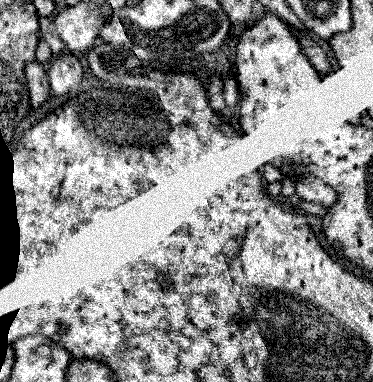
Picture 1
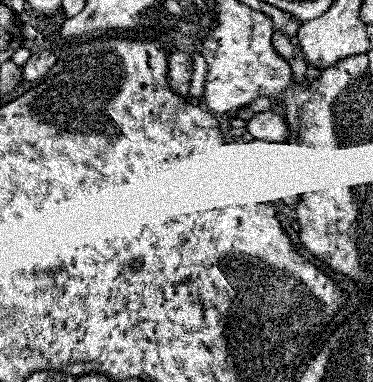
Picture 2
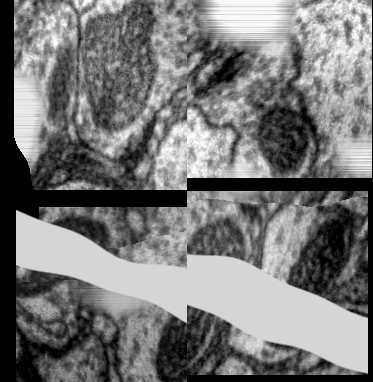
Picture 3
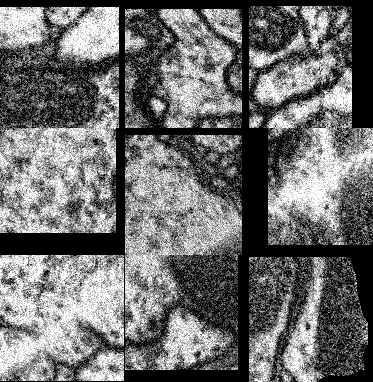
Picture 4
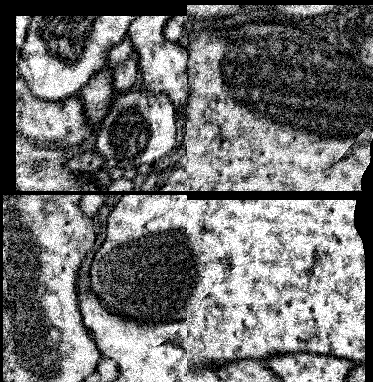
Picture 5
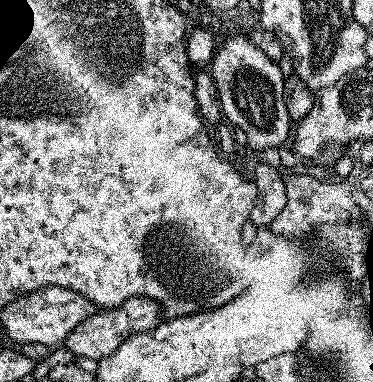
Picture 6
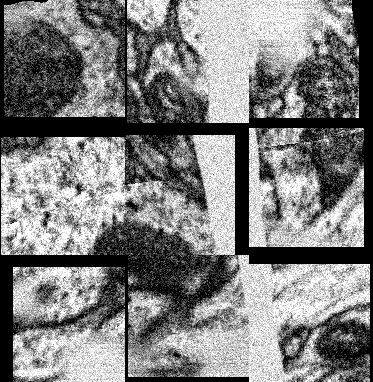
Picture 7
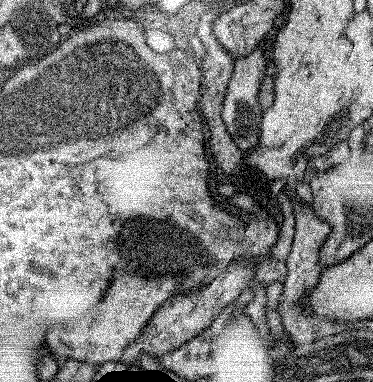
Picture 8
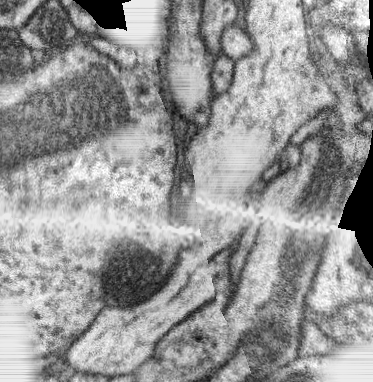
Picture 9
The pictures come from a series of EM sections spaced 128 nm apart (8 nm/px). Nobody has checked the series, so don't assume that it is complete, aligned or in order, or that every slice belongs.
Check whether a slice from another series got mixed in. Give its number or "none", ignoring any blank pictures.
3

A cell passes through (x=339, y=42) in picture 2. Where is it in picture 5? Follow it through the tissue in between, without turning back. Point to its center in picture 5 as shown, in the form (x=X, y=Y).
(x=62, y=125)

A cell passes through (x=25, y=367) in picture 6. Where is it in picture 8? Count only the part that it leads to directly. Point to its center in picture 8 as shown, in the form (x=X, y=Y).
(x=73, y=374)

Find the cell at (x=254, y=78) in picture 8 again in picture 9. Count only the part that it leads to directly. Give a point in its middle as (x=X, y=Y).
(x=217, y=13)

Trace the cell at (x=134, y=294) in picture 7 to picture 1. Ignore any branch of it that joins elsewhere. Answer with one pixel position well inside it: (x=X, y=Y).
(x=86, y=379)

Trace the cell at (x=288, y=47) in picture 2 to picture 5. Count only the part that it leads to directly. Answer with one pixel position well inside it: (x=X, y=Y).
(x=124, y=74)

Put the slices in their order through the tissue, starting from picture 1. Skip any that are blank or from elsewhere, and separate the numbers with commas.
1, 2, 4, 5, 6, 7, 8, 9

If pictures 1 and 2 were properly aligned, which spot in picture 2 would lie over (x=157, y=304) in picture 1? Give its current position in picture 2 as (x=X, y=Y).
(x=131, y=292)

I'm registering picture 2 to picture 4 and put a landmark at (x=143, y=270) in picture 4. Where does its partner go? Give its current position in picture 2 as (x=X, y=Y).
(x=179, y=329)

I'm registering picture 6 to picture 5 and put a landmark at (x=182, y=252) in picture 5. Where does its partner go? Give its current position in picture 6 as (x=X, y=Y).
(x=189, y=253)

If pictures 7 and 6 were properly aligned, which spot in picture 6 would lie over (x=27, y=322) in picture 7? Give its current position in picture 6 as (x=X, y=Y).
(x=40, y=280)

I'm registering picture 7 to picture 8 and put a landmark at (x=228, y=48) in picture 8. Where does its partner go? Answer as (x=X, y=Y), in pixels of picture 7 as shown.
(x=138, y=14)

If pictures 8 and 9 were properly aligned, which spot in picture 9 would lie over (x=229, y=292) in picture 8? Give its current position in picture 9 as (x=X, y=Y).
(x=221, y=334)

